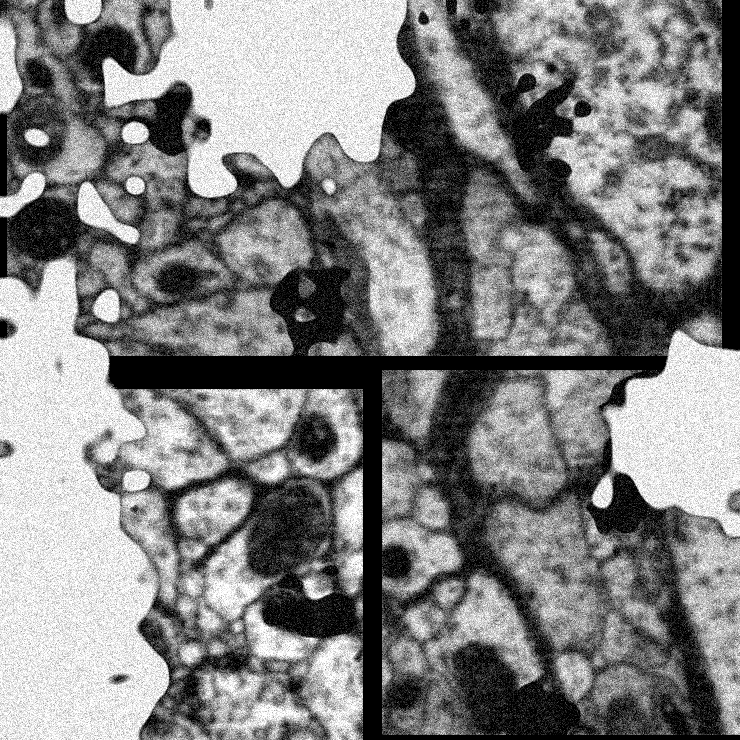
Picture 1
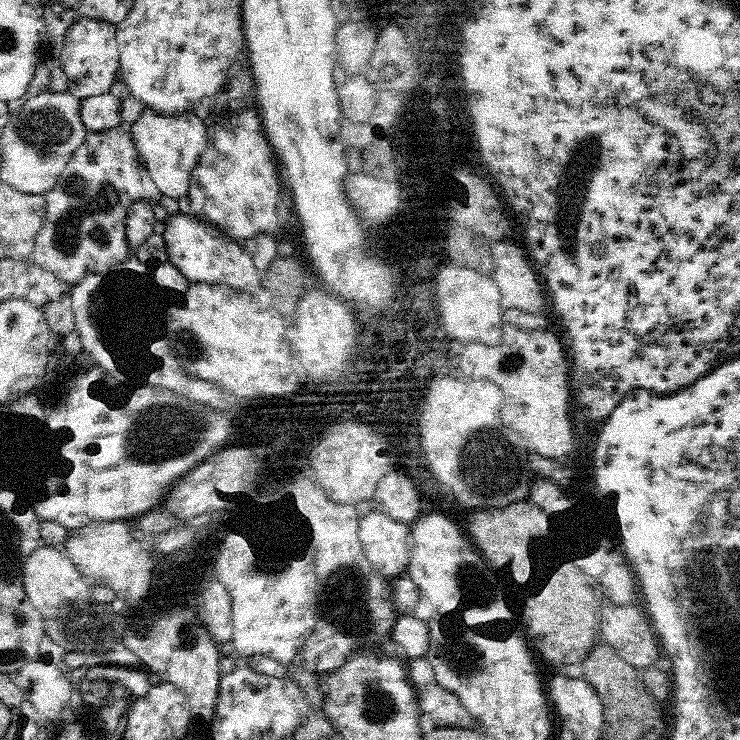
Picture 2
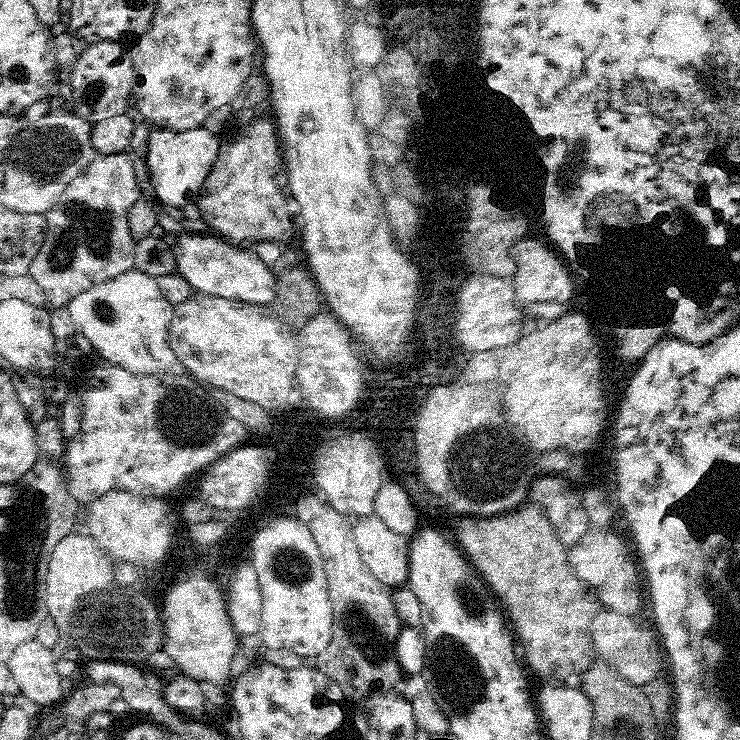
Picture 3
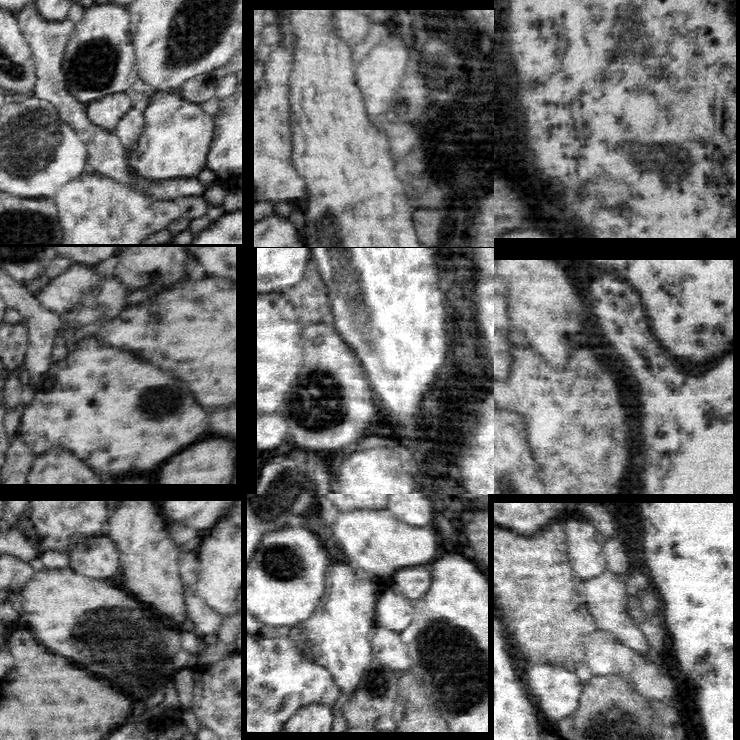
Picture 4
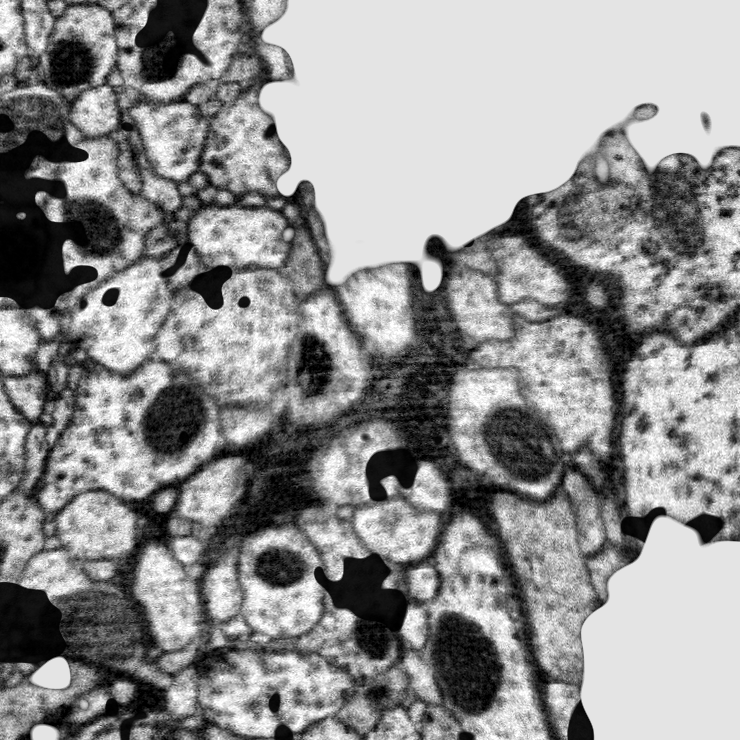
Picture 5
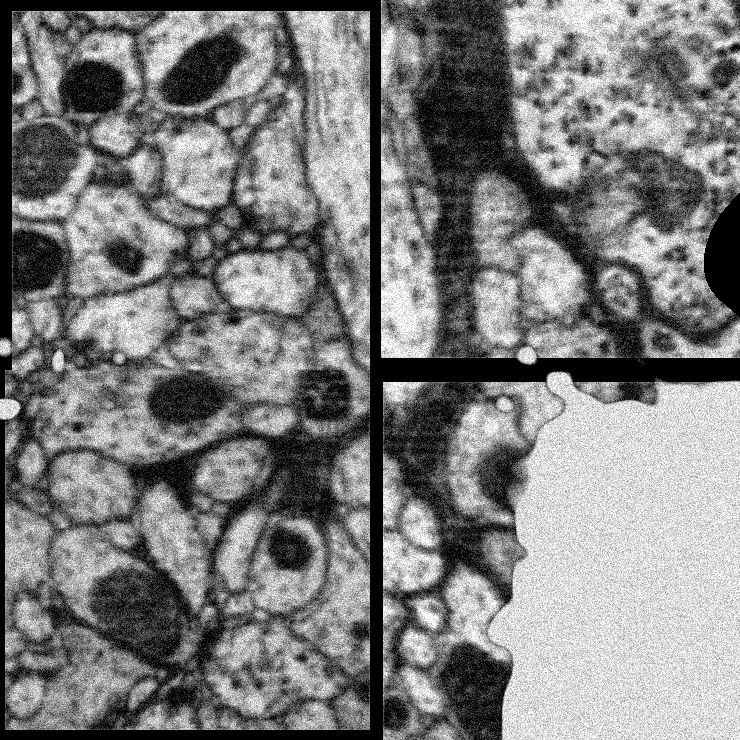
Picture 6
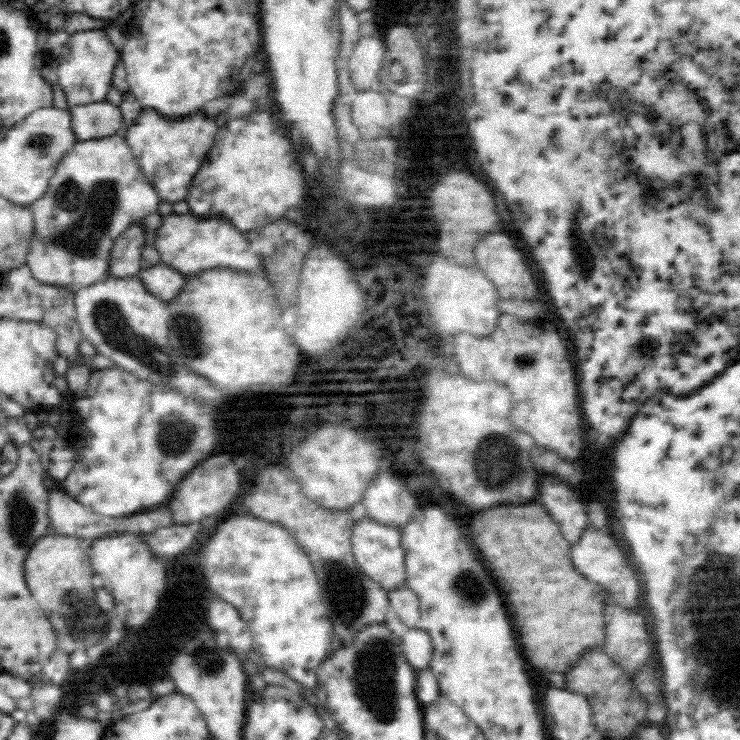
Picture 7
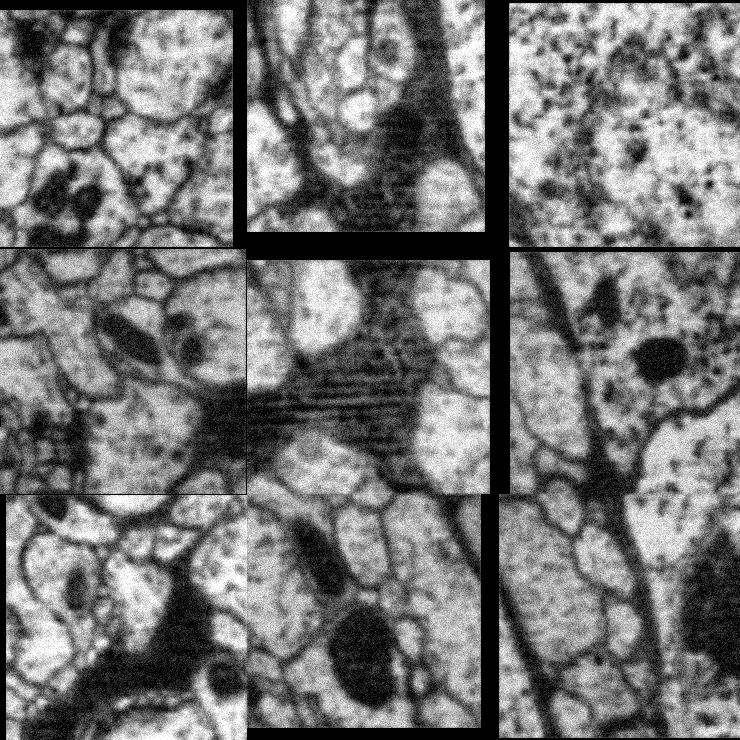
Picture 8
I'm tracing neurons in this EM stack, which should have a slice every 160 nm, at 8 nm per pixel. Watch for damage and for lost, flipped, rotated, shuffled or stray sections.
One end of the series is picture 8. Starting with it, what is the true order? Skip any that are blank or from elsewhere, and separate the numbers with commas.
8, 7, 2, 3, 5, 6, 4, 1

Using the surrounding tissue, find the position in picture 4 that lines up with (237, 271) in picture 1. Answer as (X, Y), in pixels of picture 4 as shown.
(213, 269)

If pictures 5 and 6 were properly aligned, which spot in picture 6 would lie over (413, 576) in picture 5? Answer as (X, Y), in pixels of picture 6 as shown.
(414, 607)

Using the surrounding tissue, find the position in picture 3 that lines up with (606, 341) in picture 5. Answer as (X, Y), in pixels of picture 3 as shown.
(614, 338)

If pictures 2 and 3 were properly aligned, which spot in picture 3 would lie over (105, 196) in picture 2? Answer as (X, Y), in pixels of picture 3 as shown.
(102, 214)

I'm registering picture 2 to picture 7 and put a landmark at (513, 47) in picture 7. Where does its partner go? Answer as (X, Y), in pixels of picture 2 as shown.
(512, 49)

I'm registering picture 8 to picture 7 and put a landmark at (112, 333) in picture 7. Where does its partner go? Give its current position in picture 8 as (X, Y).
(111, 335)

